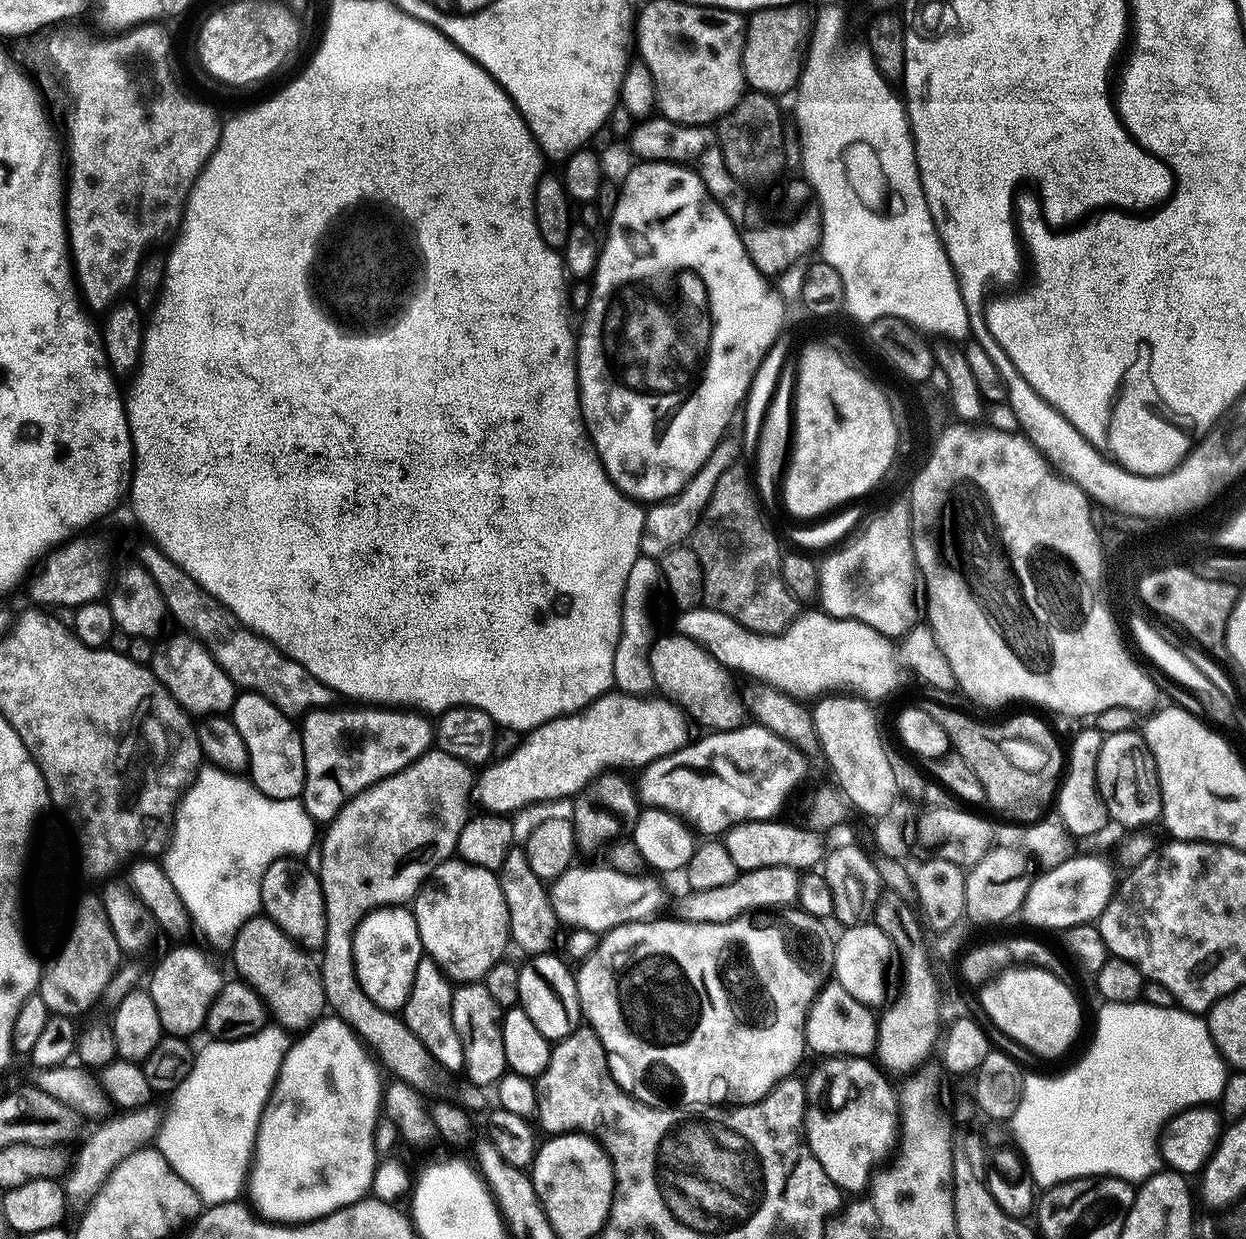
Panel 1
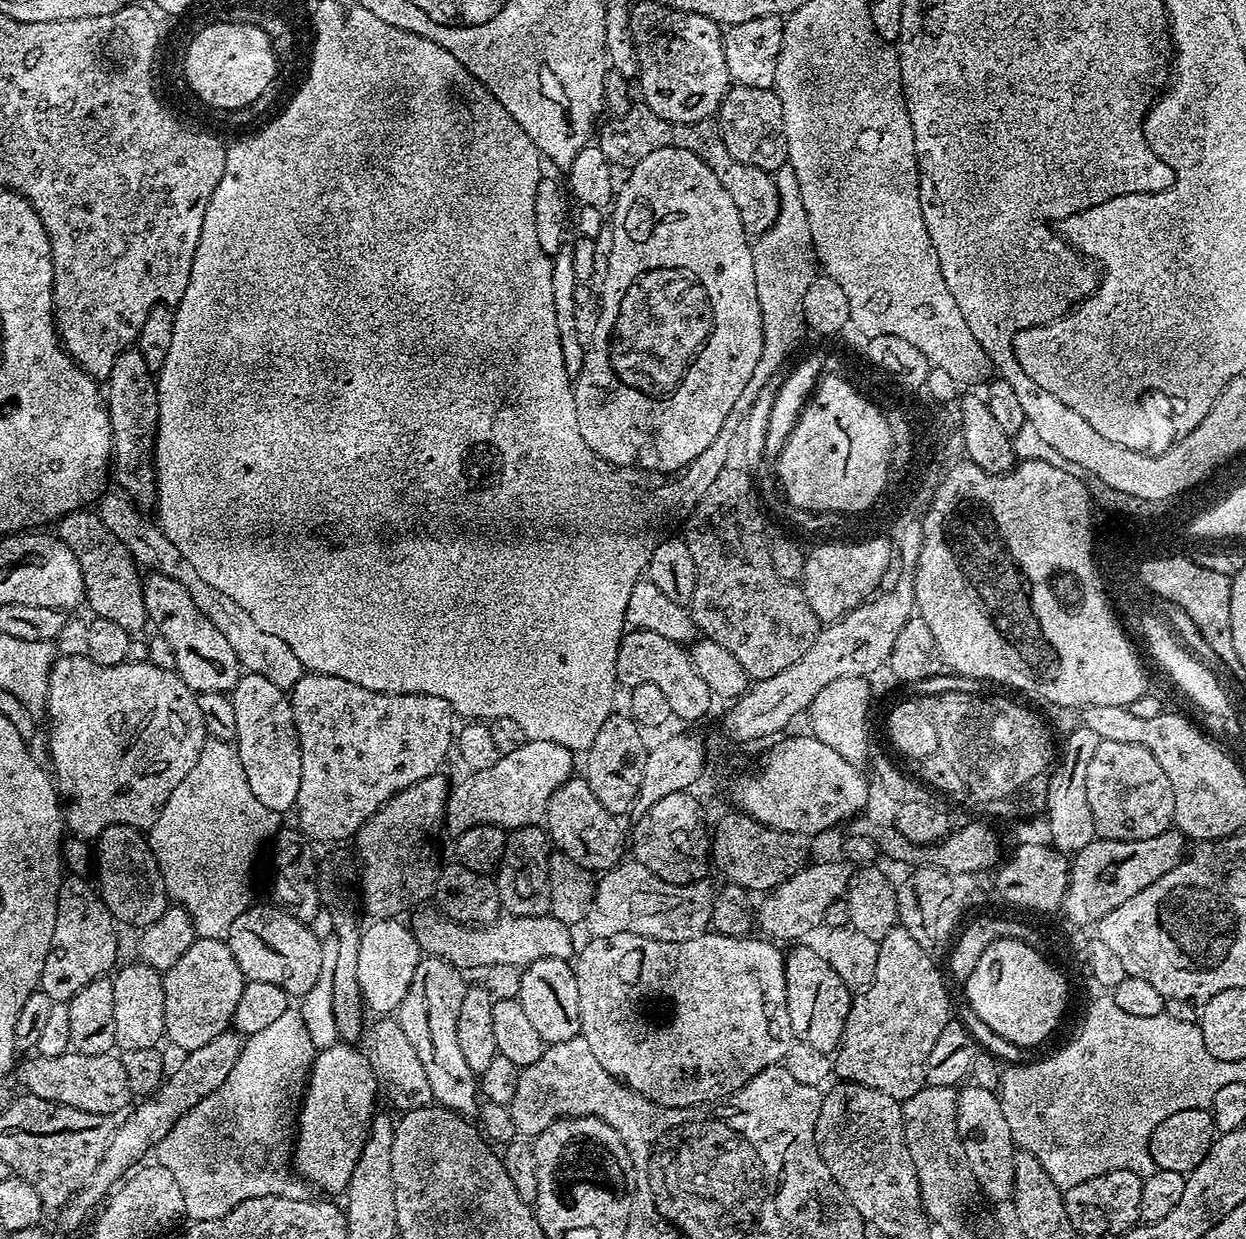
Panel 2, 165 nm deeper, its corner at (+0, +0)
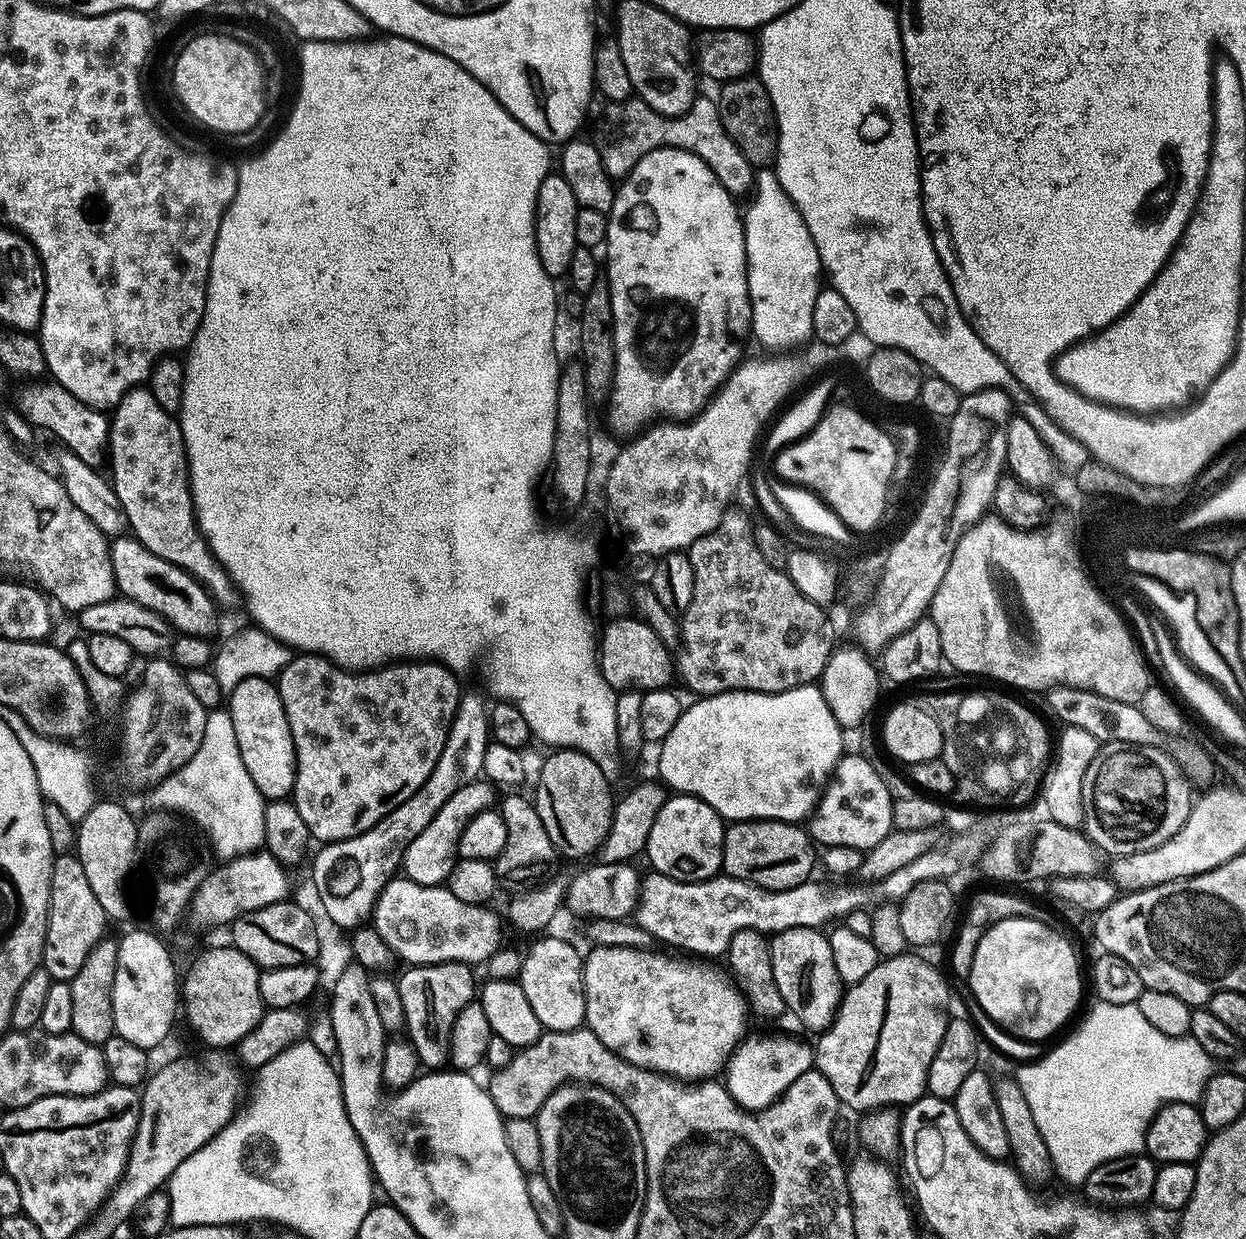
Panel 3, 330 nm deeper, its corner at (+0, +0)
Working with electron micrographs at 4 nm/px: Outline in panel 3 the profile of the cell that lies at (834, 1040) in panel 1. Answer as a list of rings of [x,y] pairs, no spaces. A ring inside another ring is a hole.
[[[791,928],[785,932],[777,932],[771,937],[774,982],[785,1000],[789,1013],[797,1016],[813,1034],[819,1034],[829,1028],[836,1012],[840,1008],[842,981],[838,970],[834,970],[834,954],[830,954],[830,942],[823,931],[815,928]]]

